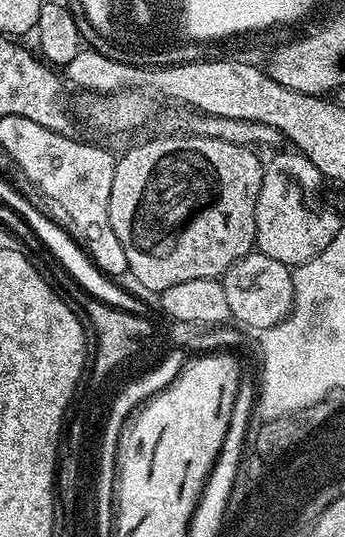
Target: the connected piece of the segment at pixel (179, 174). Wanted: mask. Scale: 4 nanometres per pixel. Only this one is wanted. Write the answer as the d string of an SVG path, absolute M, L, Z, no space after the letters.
M176 135L177 137L155 137L151 141L145 141L134 149L126 151L122 157L116 158L115 180L111 183L111 203L109 214L111 215L111 231L115 231L115 239L123 251L127 251L127 263L129 273L145 289L150 289L153 295L159 295L164 289L175 287L177 283L187 283L191 279L221 279L237 260L243 259L249 253L254 252L257 244L255 235L255 203L259 199L259 187L263 183L263 171L265 170L262 158L257 158L252 148L248 145L236 145L227 143L223 139L207 139L206 137L190 137L188 135Z

